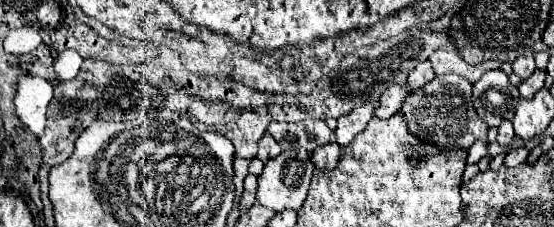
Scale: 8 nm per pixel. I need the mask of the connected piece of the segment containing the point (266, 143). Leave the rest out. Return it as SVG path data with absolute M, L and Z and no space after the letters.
M266 133L260 141L258 141L258 159L260 161L268 161L268 159L274 159L282 153L282 147L274 141L274 137L270 137L270 133Z

